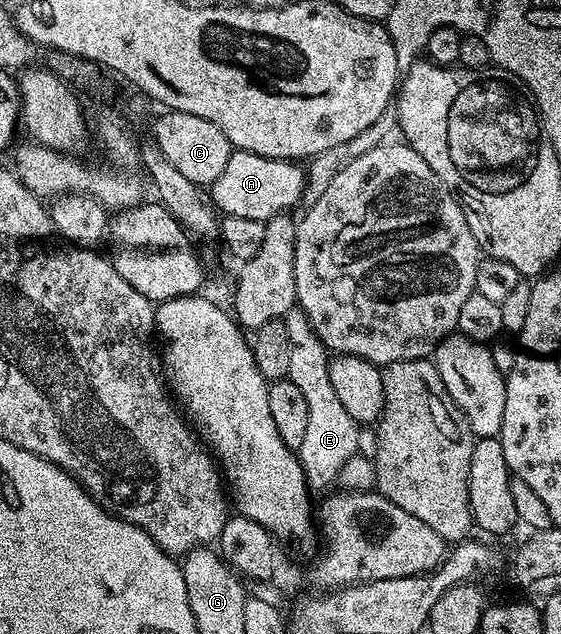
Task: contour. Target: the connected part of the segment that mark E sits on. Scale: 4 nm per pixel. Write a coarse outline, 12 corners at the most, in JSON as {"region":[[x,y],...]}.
{"region":[[300,307],[285,315],[289,379],[310,418],[297,451],[310,489],[358,453],[359,424]]}

